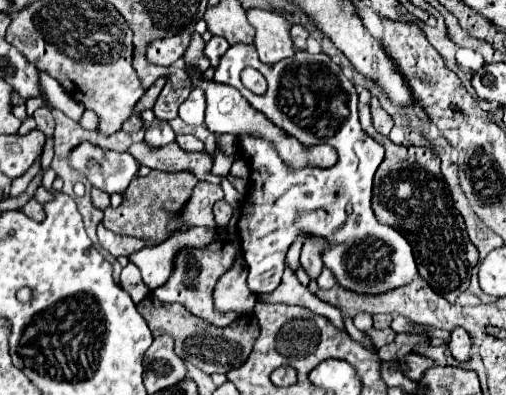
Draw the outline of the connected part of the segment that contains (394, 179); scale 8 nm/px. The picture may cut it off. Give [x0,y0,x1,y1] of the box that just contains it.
[359,105,479,303]

